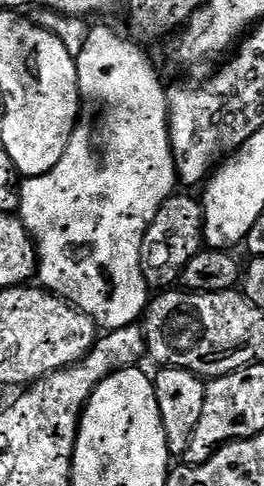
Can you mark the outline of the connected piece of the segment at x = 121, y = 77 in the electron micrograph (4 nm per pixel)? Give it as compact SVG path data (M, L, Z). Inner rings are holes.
M96 25L88 33L80 53L75 54L76 70L78 71L78 87L80 100L100 116L100 149L96 146L96 129L92 125L77 124L72 133L70 143L66 147L66 155L58 159L58 164L46 175L27 178L20 186L20 207L18 216L32 235L38 246L38 281L50 293L55 293L62 300L68 301L76 309L95 319L101 330L125 329L128 325L137 324L143 318L150 300L150 286L142 271L142 245L144 236L162 203L167 197L173 196L178 185L176 175L176 158L172 155L172 134L168 123L168 89L160 82L152 61L132 41L127 41L120 33L115 33L108 25Z

